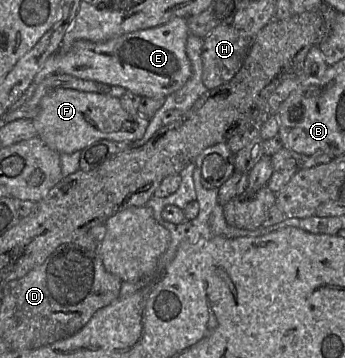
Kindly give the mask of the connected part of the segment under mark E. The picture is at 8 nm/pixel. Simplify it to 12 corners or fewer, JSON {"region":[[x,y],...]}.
{"region":[[186,18],[77,40],[34,77],[64,73],[167,97],[191,75]]}

